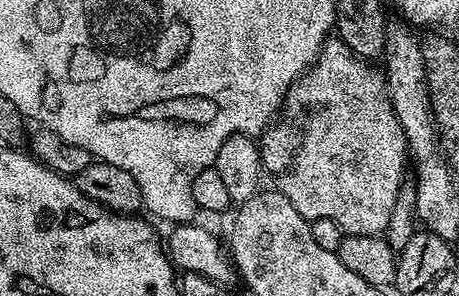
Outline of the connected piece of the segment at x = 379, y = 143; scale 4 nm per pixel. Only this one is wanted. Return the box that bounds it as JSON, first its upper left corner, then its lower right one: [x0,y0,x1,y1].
[260,41,408,235]

